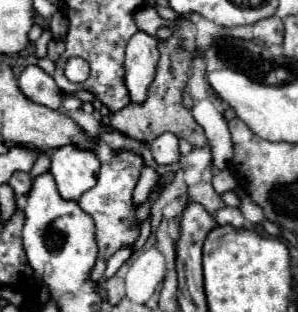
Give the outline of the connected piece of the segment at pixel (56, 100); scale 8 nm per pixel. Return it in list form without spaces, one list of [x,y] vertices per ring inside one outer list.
[[[27,66],[21,72],[19,88],[29,100],[35,100],[37,104],[49,106],[53,110],[61,108],[63,96],[59,92],[55,80],[45,70],[41,70],[39,66]]]

